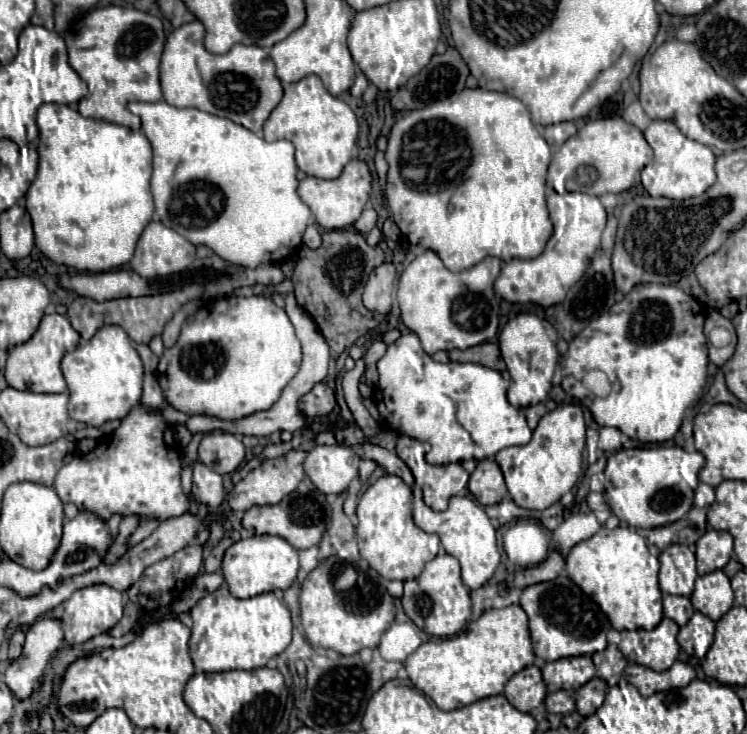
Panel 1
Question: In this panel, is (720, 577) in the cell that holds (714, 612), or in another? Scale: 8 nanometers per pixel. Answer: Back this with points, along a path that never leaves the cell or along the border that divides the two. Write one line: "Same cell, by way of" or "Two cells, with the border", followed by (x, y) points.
Same cell, by way of (712, 610), (720, 592)

